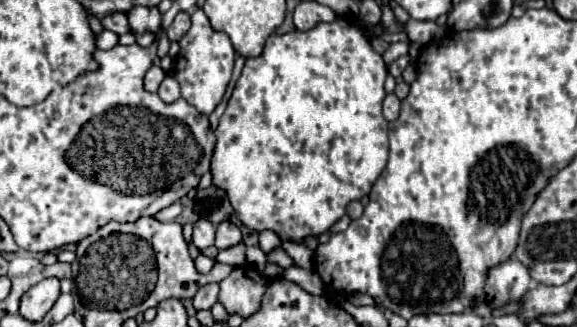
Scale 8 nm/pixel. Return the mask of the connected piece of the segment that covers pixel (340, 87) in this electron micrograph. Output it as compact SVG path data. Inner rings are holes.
M337 16L329 24L319 24L309 32L295 30L281 36L271 34L267 38L267 44L261 56L247 58L241 78L237 80L235 90L229 98L227 110L223 112L219 126L215 130L217 144L211 156L211 174L213 174L213 184L227 192L237 218L249 230L255 230L255 232L273 230L283 240L303 244L305 238L319 236L327 232L335 222L339 222L345 216L345 208L351 200L361 200L363 196L371 192L371 184L375 184L375 180L379 178L379 172L383 172L387 164L387 120L383 118L383 112L381 112L381 102L385 98L385 88L383 88L385 78L387 78L387 66L383 58L371 48L365 28L359 26L355 20L343 18L343 16Z

